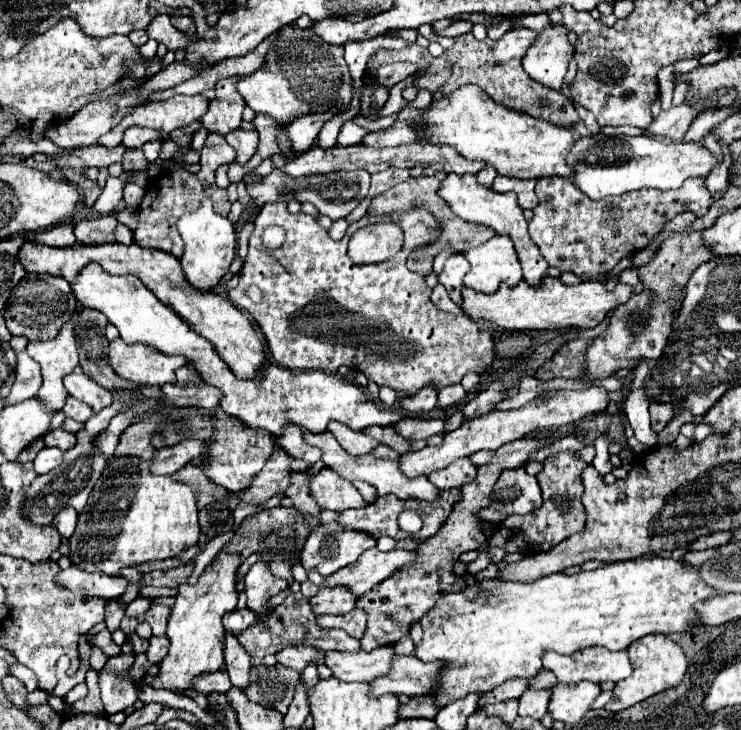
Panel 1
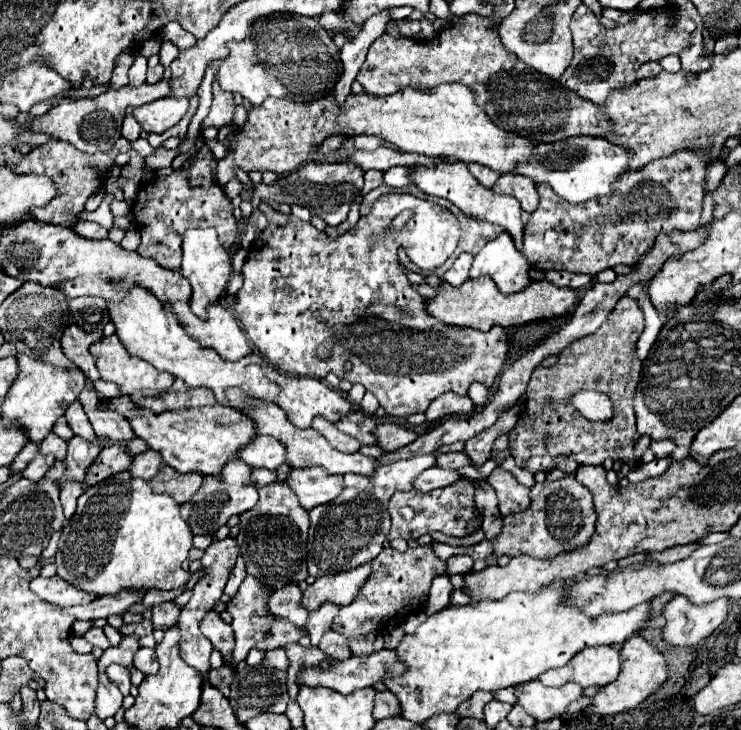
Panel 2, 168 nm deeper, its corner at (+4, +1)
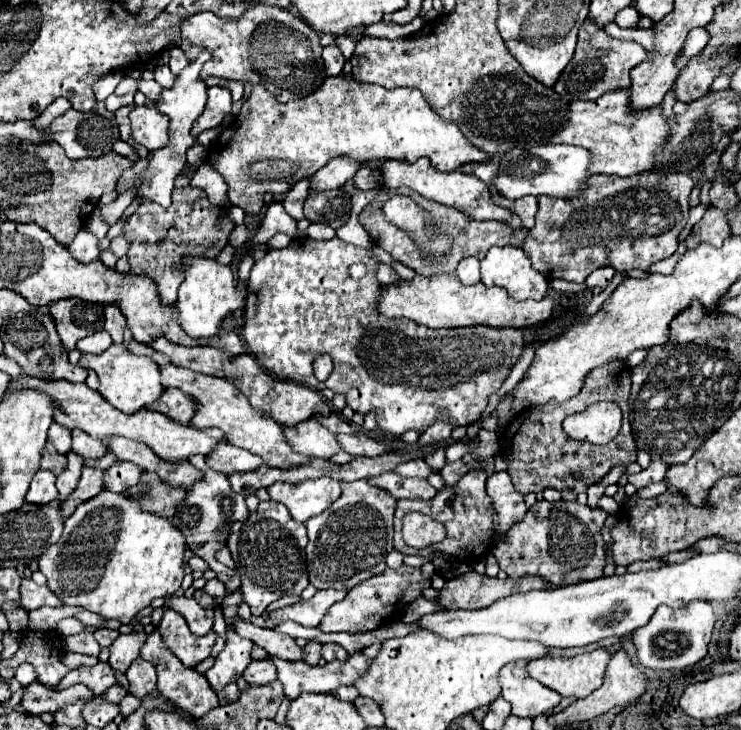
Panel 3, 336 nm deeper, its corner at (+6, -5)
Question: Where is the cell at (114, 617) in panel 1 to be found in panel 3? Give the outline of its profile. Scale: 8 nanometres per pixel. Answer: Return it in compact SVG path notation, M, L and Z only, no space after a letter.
M42 606L38 610L30 612L30 628L32 630L54 630L58 620L74 616L76 612L80 612L82 608L74 608L74 606L62 606L62 608L50 608L50 606Z

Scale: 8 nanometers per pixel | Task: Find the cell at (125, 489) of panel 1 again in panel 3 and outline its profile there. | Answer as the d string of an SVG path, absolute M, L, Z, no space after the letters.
M110 490L100 492L98 496L80 504L70 518L66 518L66 526L62 532L62 540L48 548L38 564L40 572L48 578L48 588L68 606L80 606L90 612L104 616L106 620L116 618L128 624L140 610L150 606L150 602L158 596L170 596L180 590L184 578L184 552L186 542L182 532L178 532L168 518L156 516L152 512L144 512L138 500L132 500L124 494L114 494Z

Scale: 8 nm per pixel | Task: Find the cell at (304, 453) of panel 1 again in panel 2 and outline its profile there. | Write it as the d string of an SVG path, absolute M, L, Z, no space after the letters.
M254 436L252 442L240 450L238 458L242 462L248 462L252 468L276 470L280 464L284 464L284 446L276 438Z

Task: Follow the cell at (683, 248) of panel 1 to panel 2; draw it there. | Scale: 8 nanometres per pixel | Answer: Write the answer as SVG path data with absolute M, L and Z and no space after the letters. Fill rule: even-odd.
M624 296L616 304L616 308L608 314L606 322L596 330L594 334L572 342L560 352L560 358L556 366L552 368L536 368L532 372L532 378L528 382L526 390L526 406L524 412L520 412L518 424L510 430L510 452L516 460L518 468L524 468L532 474L536 472L552 472L556 468L556 456L572 456L578 466L584 464L602 464L606 458L612 460L630 460L634 452L634 434L636 434L636 418L634 418L634 408L632 408L632 398L634 390L640 378L642 362L636 356L636 340L644 330L644 314L636 300ZM580 390L600 390L610 396L614 404L614 418L610 422L588 422L586 418L580 416L580 412L568 402L568 398Z

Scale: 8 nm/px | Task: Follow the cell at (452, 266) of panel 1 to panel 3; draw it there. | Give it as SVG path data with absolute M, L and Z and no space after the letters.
M466 258L458 264L456 276L462 284L474 284L480 282L480 262L476 258Z

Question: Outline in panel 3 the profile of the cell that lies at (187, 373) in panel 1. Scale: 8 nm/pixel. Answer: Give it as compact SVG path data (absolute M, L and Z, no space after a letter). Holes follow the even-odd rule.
M168 388L164 396L158 398L158 402L154 402L154 410L174 418L174 420L180 420L182 424L188 424L196 412L196 406L198 402L194 398L190 398L188 394L184 396L180 390L174 390L174 388ZM176 394L176 398L172 396Z

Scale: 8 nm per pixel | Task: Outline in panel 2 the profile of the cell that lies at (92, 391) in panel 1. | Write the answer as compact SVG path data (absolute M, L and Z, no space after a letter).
M86 386L80 392L78 400L82 402L84 412L98 438L112 440L112 442L130 442L136 438L136 434L132 432L132 428L124 416L120 416L118 412L112 412L108 408L102 408L100 398L94 388Z

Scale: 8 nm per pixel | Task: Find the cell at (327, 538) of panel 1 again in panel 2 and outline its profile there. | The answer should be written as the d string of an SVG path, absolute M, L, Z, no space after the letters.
M424 454L380 466L372 478L346 474L340 498L310 510L312 538L308 538L308 574L318 578L324 574L336 574L362 566L364 562L372 562L384 548L386 534L390 530L388 498L396 490L410 490L412 480L432 466L436 466L434 454Z

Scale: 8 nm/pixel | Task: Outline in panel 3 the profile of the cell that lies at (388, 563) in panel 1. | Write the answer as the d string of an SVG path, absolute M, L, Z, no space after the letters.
M318 590L310 600L300 600L296 604L284 606L280 610L270 612L266 620L266 628L272 628L284 620L298 622L302 626L318 626L328 608L336 602L340 602L346 596L346 590Z

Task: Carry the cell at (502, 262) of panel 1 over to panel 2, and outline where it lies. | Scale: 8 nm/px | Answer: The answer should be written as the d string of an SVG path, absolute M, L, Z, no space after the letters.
M500 234L496 240L488 242L476 256L470 270L470 278L492 276L500 292L514 294L524 290L524 284L532 282L530 262L514 246L510 234Z

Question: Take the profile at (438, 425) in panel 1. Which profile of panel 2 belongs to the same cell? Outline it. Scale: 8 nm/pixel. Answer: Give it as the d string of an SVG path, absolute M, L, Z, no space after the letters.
M378 422L374 434L376 434L376 446L382 448L384 452L394 452L416 440L416 432L392 422Z

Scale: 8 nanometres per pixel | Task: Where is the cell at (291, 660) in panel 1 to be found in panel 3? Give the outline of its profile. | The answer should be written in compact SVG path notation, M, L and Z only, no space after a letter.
M264 658L264 660L258 660L258 662L250 662L248 668L244 670L244 680L248 684L254 684L254 686L262 686L262 684L270 684L276 680L278 672L276 672L276 666L270 658Z

